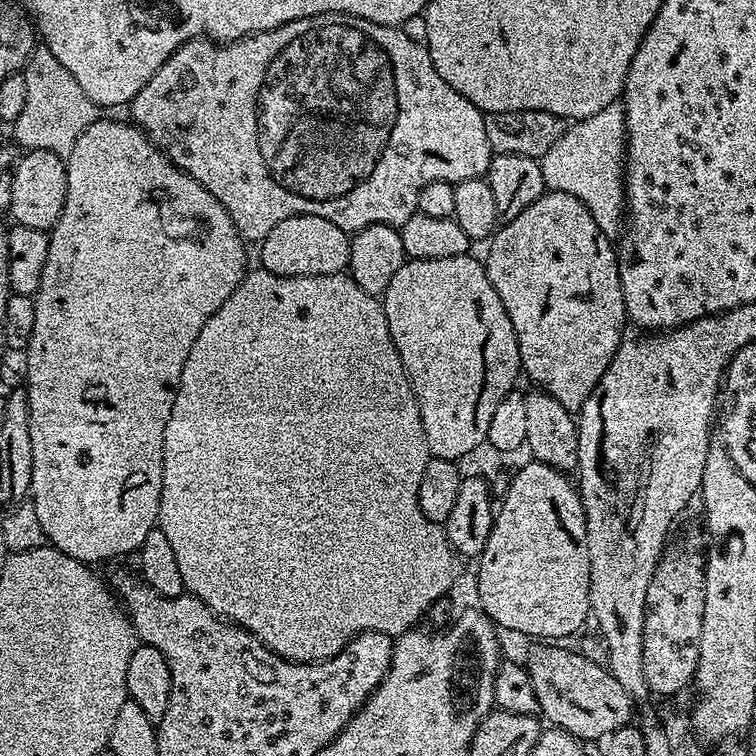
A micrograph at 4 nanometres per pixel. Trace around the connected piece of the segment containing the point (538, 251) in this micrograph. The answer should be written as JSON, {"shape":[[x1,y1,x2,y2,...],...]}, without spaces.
{"shape":[[545,191,544,195,539,196,534,203,526,206,518,218,507,221,491,237,488,248,488,260,486,259,486,271,510,322,516,331,518,346,520,347,520,366,525,377,529,376,533,380,533,385,539,386,543,391,548,392,562,406,566,406,569,412,576,414,580,409,589,403,588,399,593,399,594,393,599,389,600,380,606,374,610,362,614,358,616,348,622,339,620,327,626,324,626,313,624,311,624,295,622,294,622,282,620,281,620,262,617,249,613,241,607,234,600,229,598,222,594,222,592,211,589,210,578,198,574,198,565,192]]}

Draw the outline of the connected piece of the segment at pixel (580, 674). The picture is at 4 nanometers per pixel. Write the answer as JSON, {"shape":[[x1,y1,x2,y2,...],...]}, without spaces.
{"shape":[[540,646,532,665,526,668,537,695,539,715,545,721,548,719,549,725,569,732,581,742,598,742,610,730,629,727,633,723,634,701,630,693,622,690,618,678,611,676,603,663,595,664,590,657,568,648,561,652,556,648,559,647]]}

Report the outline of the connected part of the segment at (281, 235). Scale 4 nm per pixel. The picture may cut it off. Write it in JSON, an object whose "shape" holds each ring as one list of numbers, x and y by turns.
{"shape":[[302,213,274,226,259,245,259,263,276,276,340,276,347,269,349,233,321,216]]}

